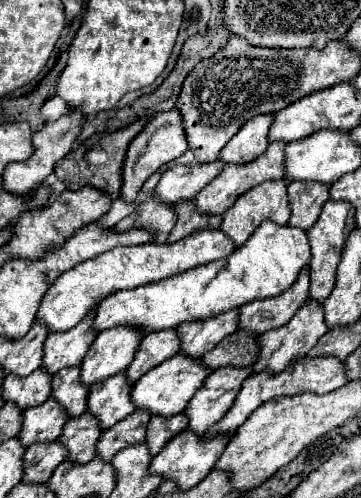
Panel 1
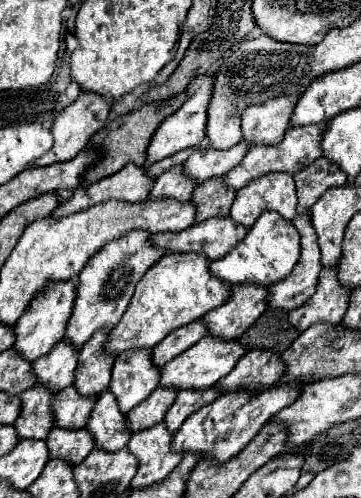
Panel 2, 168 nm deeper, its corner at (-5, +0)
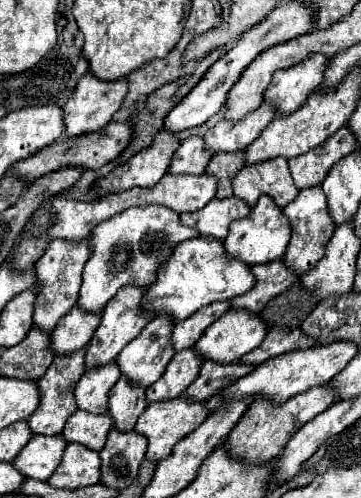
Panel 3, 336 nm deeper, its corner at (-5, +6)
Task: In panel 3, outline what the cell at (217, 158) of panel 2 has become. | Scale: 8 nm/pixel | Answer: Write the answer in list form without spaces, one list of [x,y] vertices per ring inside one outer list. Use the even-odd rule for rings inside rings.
[[[261,104],[259,110],[245,116],[245,120],[233,124],[227,120],[219,120],[211,130],[207,130],[205,148],[213,154],[223,152],[237,152],[245,150],[273,120],[273,110],[269,104]]]

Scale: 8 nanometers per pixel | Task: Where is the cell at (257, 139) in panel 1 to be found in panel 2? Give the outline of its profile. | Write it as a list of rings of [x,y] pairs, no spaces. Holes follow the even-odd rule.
[[[277,96],[265,104],[253,104],[243,112],[245,140],[251,144],[277,144],[283,140],[299,96]]]

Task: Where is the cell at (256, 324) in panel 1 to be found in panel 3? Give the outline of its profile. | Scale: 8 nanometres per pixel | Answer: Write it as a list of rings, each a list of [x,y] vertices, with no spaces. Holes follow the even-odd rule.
[[[321,186],[299,190],[299,196],[293,202],[289,202],[283,208],[283,212],[289,218],[291,228],[293,228],[293,236],[291,236],[291,242],[287,246],[283,260],[285,260],[285,266],[291,268],[291,272],[295,272],[297,276],[303,276],[309,270],[313,270],[313,266],[317,266],[317,262],[323,258],[325,246],[335,230],[333,220],[327,212],[327,202],[325,202],[325,194],[323,194]]]

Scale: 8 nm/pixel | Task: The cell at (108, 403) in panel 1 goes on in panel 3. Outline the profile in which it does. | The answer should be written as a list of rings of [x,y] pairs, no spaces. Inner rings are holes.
[[[157,316],[141,330],[141,334],[135,340],[131,340],[121,350],[121,354],[117,356],[117,366],[121,370],[121,376],[125,376],[129,384],[149,388],[153,382],[157,382],[163,376],[167,364],[175,354],[171,346],[171,330],[173,330],[173,324],[167,320],[167,316]]]

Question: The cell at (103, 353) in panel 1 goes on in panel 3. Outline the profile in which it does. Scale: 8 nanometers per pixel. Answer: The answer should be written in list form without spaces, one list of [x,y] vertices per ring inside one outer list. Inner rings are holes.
[[[199,236],[177,244],[171,256],[157,268],[155,282],[145,290],[141,310],[153,316],[169,316],[175,324],[189,318],[203,306],[245,294],[253,282],[255,278],[249,272],[249,266],[229,258],[221,240]]]

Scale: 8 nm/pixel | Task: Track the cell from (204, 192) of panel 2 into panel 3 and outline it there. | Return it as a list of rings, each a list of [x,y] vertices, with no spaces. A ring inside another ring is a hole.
[[[229,152],[229,154],[215,154],[205,170],[205,174],[217,178],[217,198],[231,198],[231,180],[237,176],[237,172],[245,166],[245,154],[243,152]]]

